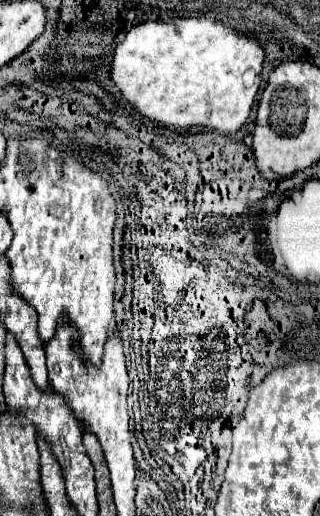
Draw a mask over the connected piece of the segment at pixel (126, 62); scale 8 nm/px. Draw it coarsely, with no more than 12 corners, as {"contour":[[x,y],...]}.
{"contour":[[210,16],[150,20],[110,80],[142,118],[236,134],[264,50]]}

